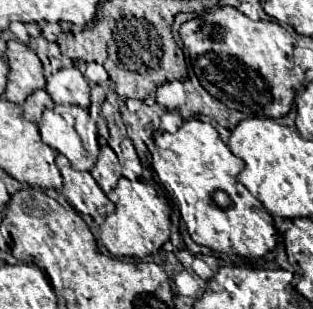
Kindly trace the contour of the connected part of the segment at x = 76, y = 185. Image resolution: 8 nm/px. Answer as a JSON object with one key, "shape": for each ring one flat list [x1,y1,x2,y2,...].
{"shape":[[57,156,57,168,63,176,63,196,80,214,105,218,115,210,115,204,105,196,89,172,71,168,65,156]]}

